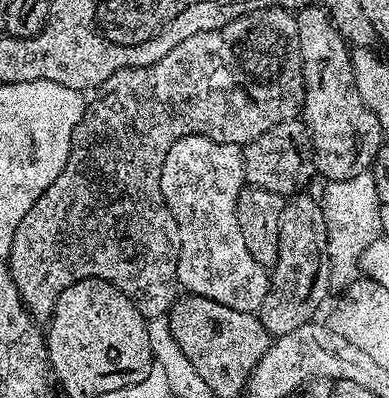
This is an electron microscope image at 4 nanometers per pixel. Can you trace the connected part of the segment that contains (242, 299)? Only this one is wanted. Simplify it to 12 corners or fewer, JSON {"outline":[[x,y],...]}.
{"outline":[[183,137],[162,163],[179,288],[256,313],[270,273],[238,227],[244,150]]}

